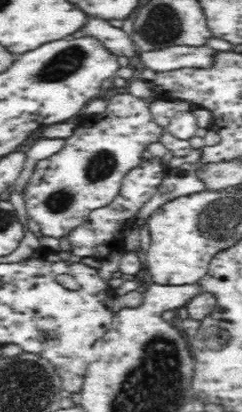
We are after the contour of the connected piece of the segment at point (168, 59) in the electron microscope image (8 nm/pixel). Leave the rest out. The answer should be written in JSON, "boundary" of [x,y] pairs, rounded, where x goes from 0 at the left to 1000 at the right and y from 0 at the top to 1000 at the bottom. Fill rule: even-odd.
{"boundary":[[[686,112],[579,131],[583,163],[645,175],[694,175],[740,165],[868,165],[909,124],[843,112]]]}

